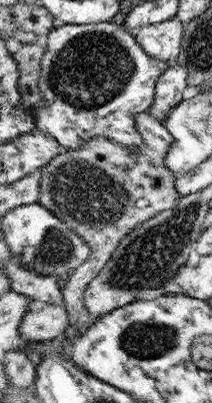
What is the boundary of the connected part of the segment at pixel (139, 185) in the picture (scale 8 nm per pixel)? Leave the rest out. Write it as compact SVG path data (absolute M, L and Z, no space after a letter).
M150 111L143 112L137 120L137 127L144 134L146 141L140 150L132 150L129 146L123 145L119 140L105 136L95 136L89 140L83 148L66 150L55 157L49 165L42 168L42 196L41 205L46 205L57 217L66 221L83 239L92 245L92 255L77 270L70 274L63 291L65 297L64 306L69 316L69 329L65 331L62 338L69 344L79 340L88 329L96 323L89 310L85 307L86 291L90 283L103 271L103 268L113 259L114 253L121 245L121 242L137 226L153 219L161 212L173 209L181 199L180 190L177 189L176 181L179 175L169 167L169 155L173 144L176 142L171 130L158 120Z

